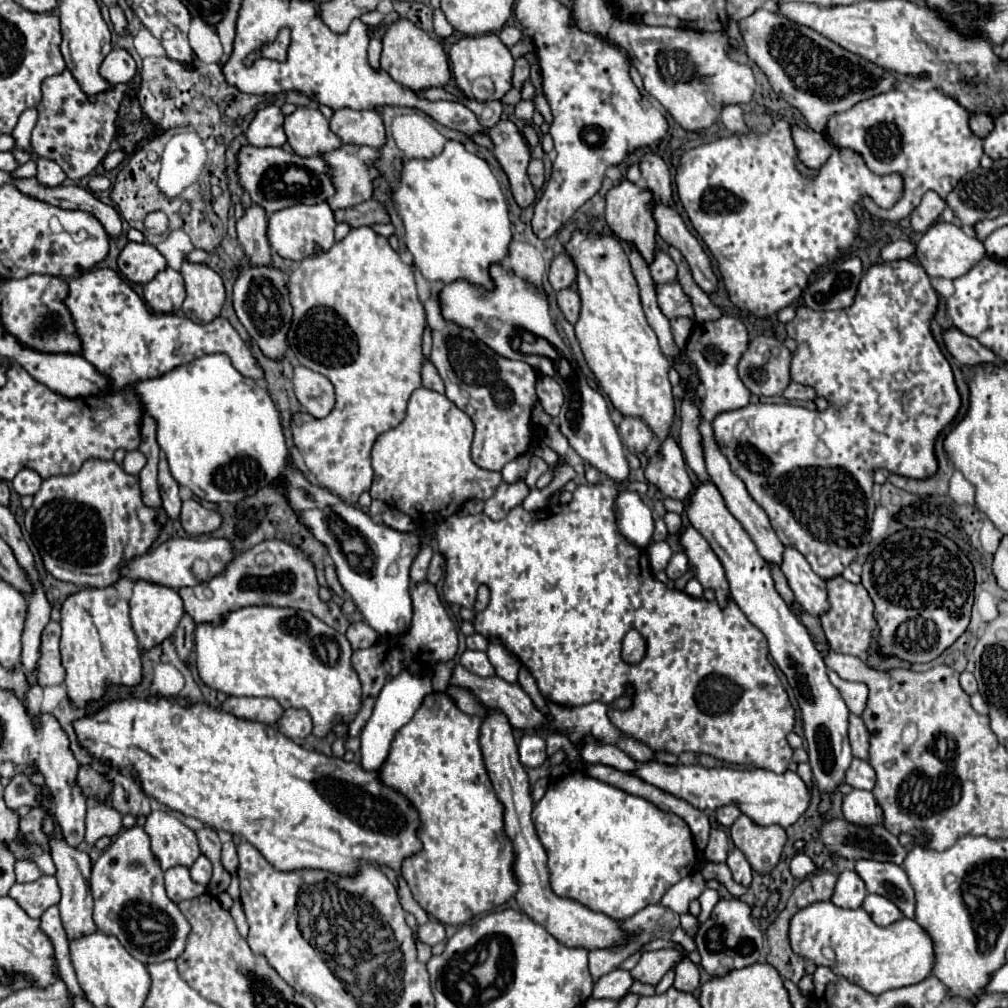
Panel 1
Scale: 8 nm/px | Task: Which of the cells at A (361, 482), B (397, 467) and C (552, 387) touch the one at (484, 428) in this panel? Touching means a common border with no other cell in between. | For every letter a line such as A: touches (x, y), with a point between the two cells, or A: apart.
A: touches (425, 314)
B: touches (471, 445)
C: touches (535, 389)

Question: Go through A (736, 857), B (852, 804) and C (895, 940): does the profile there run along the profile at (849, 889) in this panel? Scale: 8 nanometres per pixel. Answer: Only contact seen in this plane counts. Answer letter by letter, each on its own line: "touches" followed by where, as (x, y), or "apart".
A: apart
B: apart
C: touches (843, 907)

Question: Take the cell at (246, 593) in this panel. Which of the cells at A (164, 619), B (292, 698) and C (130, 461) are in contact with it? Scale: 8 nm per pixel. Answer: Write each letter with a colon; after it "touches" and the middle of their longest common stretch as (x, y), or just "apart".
A: touches (182, 601)
B: touches (268, 605)
C: apart

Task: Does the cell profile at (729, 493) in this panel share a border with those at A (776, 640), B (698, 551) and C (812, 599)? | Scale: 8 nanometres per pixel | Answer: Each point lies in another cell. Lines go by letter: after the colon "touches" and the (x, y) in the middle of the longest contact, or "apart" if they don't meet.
A: touches (738, 521)
B: apart
C: touches (781, 555)

